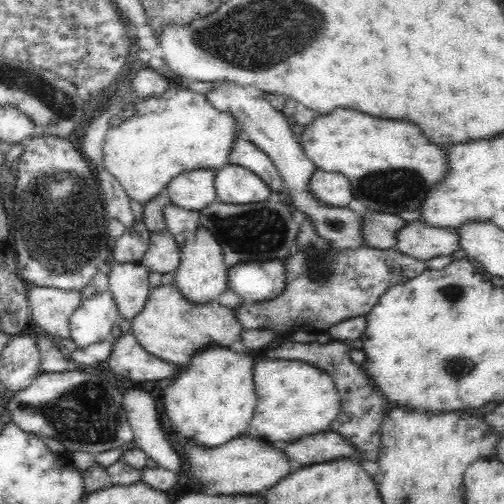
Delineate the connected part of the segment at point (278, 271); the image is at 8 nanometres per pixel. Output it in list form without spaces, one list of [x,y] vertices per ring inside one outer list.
[[[251,260],[228,267],[228,288],[246,303],[280,296],[286,282],[288,279],[282,260]]]

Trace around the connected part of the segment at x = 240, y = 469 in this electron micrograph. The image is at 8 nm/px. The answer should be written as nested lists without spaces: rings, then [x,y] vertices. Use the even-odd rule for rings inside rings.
[[[245,434],[236,436],[216,448],[204,447],[183,437],[179,438],[179,442],[184,448],[184,458],[188,464],[181,477],[181,484],[191,485],[192,482],[196,482],[201,486],[213,487],[220,495],[263,495],[268,488],[280,482],[296,467],[275,444],[250,438]]]

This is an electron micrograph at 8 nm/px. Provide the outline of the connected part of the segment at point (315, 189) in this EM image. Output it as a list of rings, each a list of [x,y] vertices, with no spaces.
[[[317,169],[310,182],[314,199],[331,207],[346,207],[353,199],[352,185],[343,175]]]

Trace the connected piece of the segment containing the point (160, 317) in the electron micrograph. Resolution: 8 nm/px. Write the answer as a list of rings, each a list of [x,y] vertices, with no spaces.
[[[176,286],[152,288],[142,312],[132,319],[132,332],[146,352],[162,360],[186,366],[192,356],[210,346],[239,348],[244,325],[236,319],[234,309],[222,306],[218,300],[196,304],[184,298]]]

